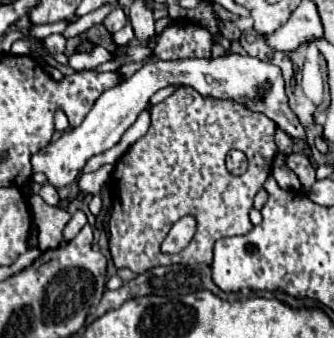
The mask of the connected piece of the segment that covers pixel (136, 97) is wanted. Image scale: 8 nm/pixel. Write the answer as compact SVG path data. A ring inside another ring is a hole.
M229 53L219 59L181 59L181 63L165 63L165 61L155 59L147 65L143 65L131 79L105 91L95 101L93 109L87 113L87 117L83 119L81 125L69 127L57 141L53 141L47 147L43 147L41 151L37 151L31 157L33 171L45 173L49 183L55 187L71 185L93 155L103 153L119 143L123 133L135 123L139 113L147 107L151 95L171 83L193 87L201 95L209 95L209 97L217 97L217 99L237 99L239 103L243 101L249 109L265 113L291 137L305 139L305 127L299 123L299 119L289 109L287 95L285 95L285 83L281 77L281 69L277 65L265 63L261 59L253 59L249 55L243 57L237 53Z

